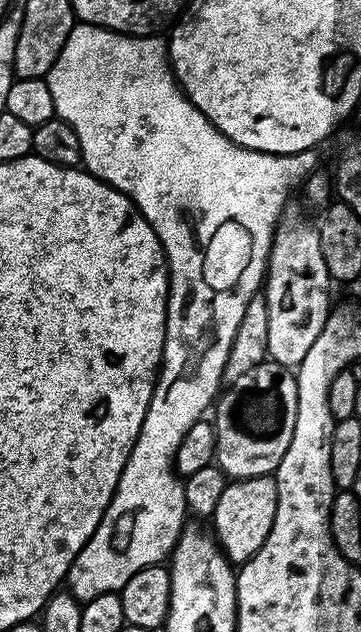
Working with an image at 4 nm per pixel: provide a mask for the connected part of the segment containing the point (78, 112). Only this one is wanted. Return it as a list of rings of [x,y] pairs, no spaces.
[[[77,22],[70,30],[66,38],[66,46],[58,54],[54,66],[46,77],[50,86],[50,94],[54,98],[56,116],[64,120],[78,134],[78,146],[80,147],[80,159],[83,167],[95,179],[106,182],[109,188],[118,190],[126,198],[130,198],[133,209],[140,213],[140,219],[145,220],[149,228],[154,230],[156,242],[162,246],[164,257],[168,259],[168,313],[166,314],[166,338],[164,339],[164,358],[160,365],[160,371],[156,378],[156,385],[150,398],[150,406],[146,410],[146,418],[142,418],[142,430],[130,450],[130,458],[122,470],[122,478],[118,478],[118,486],[110,498],[110,506],[106,506],[102,522],[98,530],[82,546],[82,550],[74,558],[66,577],[67,591],[71,592],[75,600],[87,602],[98,598],[107,592],[119,593],[121,588],[138,574],[138,570],[149,568],[155,564],[164,564],[171,557],[174,546],[178,542],[180,533],[185,531],[184,516],[189,515],[186,506],[186,494],[184,482],[177,476],[175,470],[176,451],[182,446],[182,438],[186,438],[186,430],[194,426],[194,422],[205,419],[204,412],[213,407],[217,399],[218,391],[223,381],[223,368],[226,366],[227,355],[230,354],[231,343],[238,331],[239,322],[246,311],[247,303],[253,295],[261,291],[268,266],[268,255],[272,249],[272,240],[276,237],[276,224],[280,221],[285,208],[289,205],[288,194],[296,187],[303,185],[304,181],[317,171],[316,148],[302,150],[294,154],[270,154],[259,152],[238,146],[226,134],[219,132],[184,95],[176,78],[172,74],[172,65],[168,62],[168,46],[159,35],[129,36],[126,32],[112,32],[109,28],[100,28],[96,24]]]

